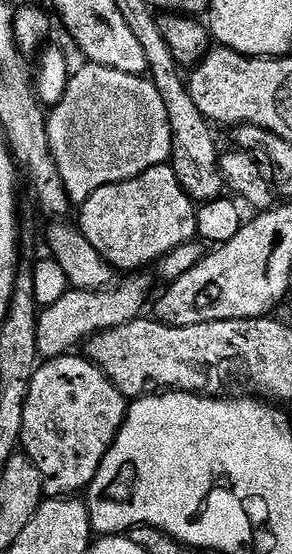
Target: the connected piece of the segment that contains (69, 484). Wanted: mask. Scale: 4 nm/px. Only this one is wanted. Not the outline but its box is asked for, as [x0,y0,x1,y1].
[21,354,128,498]

